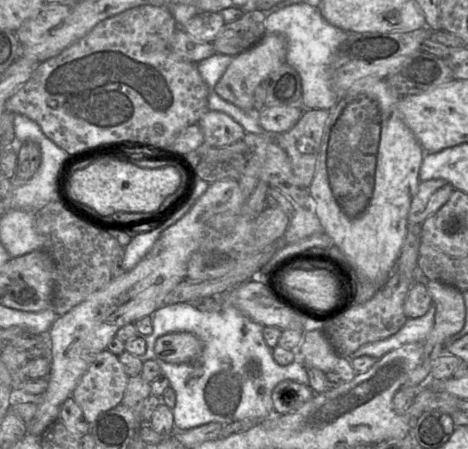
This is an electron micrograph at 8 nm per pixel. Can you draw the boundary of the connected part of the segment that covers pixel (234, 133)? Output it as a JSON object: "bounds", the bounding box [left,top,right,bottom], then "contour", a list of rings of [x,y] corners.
{"bounds":[197,111,246,147],"contour":[[[206,111],[197,124],[203,133],[206,147],[228,146],[241,140],[246,134],[237,121],[220,111]]]}

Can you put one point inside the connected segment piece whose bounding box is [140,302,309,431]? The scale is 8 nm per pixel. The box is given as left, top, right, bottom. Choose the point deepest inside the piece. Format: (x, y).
(233, 379)

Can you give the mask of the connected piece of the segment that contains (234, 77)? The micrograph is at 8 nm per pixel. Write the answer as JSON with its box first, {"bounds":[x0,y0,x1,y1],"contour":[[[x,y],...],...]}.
{"bounds":[216,34,287,112],"contour":[[[266,34],[248,50],[235,56],[216,85],[217,94],[247,112],[253,110],[253,94],[257,86],[286,63],[287,43],[281,34]]]}

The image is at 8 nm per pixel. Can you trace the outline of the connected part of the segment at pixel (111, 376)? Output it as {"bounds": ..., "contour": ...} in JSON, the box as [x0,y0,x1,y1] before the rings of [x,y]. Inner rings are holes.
{"bounds":[71,349,129,425],"contour":[[[107,349],[98,353],[78,381],[71,397],[81,408],[85,420],[90,425],[97,417],[121,403],[129,377],[125,373],[118,356]]]}

